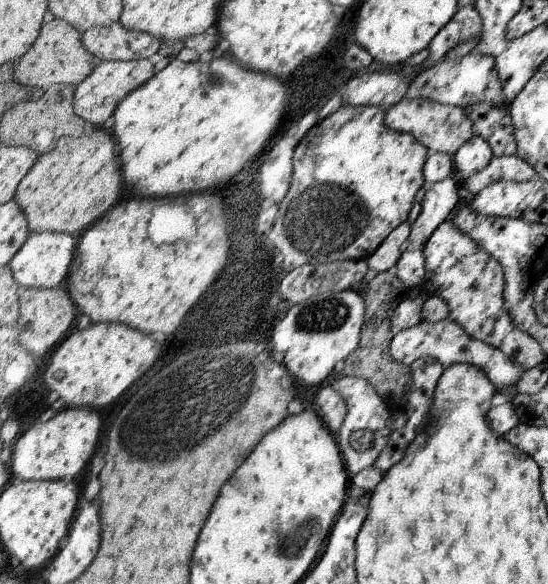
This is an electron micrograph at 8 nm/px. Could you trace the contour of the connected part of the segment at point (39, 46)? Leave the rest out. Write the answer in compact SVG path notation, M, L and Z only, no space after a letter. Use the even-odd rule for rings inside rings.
M56 17L44 26L36 45L17 62L16 79L21 84L43 87L47 91L61 83L78 86L93 74L99 64L98 56L85 46L83 33L68 20Z

